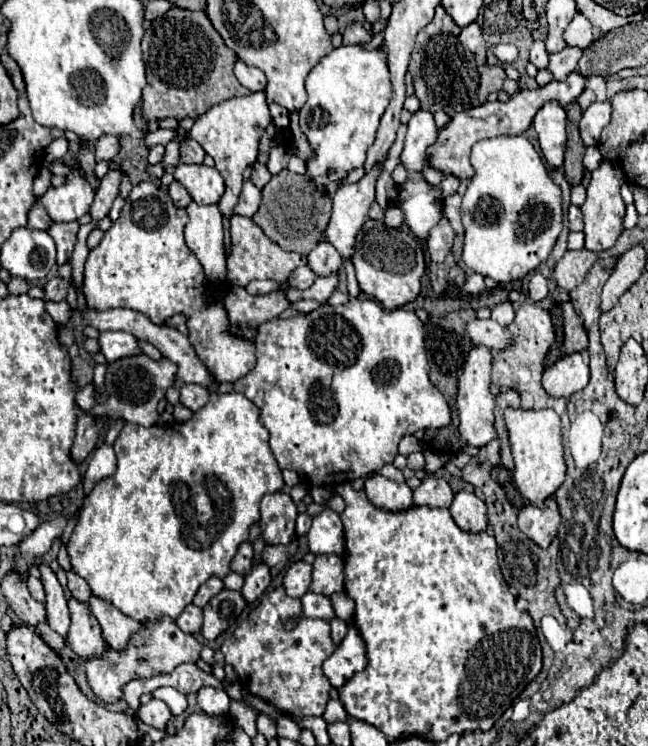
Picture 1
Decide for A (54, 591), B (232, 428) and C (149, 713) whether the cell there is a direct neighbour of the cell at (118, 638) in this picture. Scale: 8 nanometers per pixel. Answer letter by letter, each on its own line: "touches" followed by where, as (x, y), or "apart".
A: apart
B: touches (117, 608)
C: apart

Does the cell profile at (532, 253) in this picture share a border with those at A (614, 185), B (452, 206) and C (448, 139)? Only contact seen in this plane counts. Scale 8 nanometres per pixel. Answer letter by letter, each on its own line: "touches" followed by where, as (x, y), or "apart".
A: apart
B: touches (461, 218)
C: touches (494, 137)

